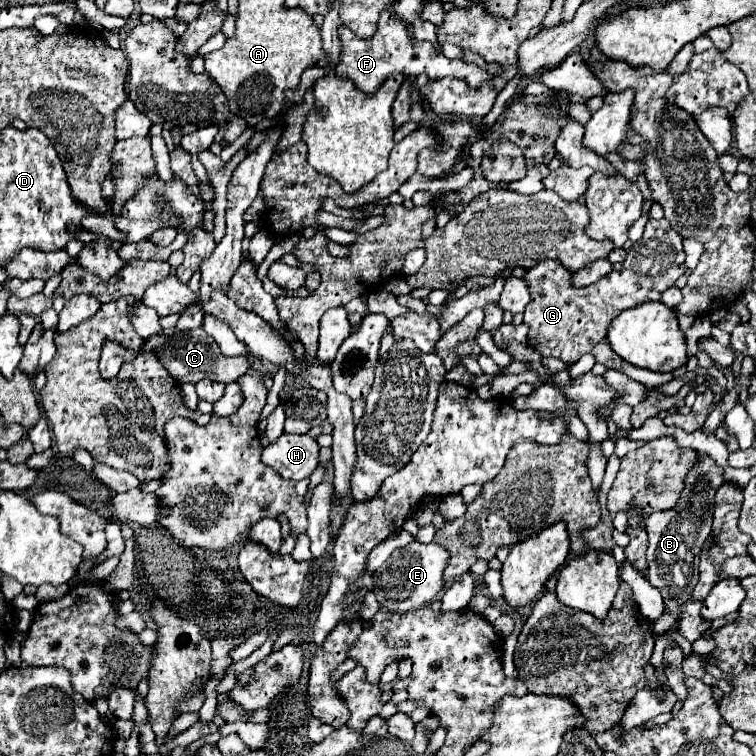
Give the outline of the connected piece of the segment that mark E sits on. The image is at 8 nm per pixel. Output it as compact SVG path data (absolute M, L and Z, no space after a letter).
M413 541L401 549L395 549L391 557L373 573L375 577L375 595L381 605L381 609L391 613L407 613L413 609L419 609L423 605L431 605L439 595L439 591L445 587L443 571L447 567L449 553L437 545L437 543L419 543Z

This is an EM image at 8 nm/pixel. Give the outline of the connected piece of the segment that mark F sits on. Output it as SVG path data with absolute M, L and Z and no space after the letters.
M383 11L379 15L379 25L377 25L377 31L373 37L359 39L351 29L341 25L339 39L341 39L341 57L339 57L335 71L341 77L347 77L349 81L353 81L355 87L363 93L375 93L375 89L379 89L379 85L391 73L405 73L405 75L427 73L429 79L441 79L441 77L449 77L449 75L461 77L461 79L465 77L465 81L471 87L481 87L483 83L487 83L491 79L491 75L485 69L481 69L473 63L465 63L461 59L447 59L445 55L435 53L435 49L429 41L415 41L413 37L409 37L405 23L399 17L395 17L391 11Z

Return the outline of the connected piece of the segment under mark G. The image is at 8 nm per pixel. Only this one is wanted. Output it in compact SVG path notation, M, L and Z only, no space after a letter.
M649 219L643 239L631 245L623 267L581 289L571 287L571 273L559 265L559 261L541 261L527 269L523 277L531 293L523 319L529 327L527 343L545 357L557 357L563 363L573 365L581 355L589 353L599 341L603 341L609 323L621 311L645 301L659 301L661 293L673 287L685 271L687 267L681 237L667 219Z

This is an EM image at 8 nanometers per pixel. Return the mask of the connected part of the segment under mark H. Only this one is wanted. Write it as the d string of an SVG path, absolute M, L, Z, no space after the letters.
M283 433L275 443L263 449L261 461L275 469L283 479L301 481L317 467L319 445L309 435Z

